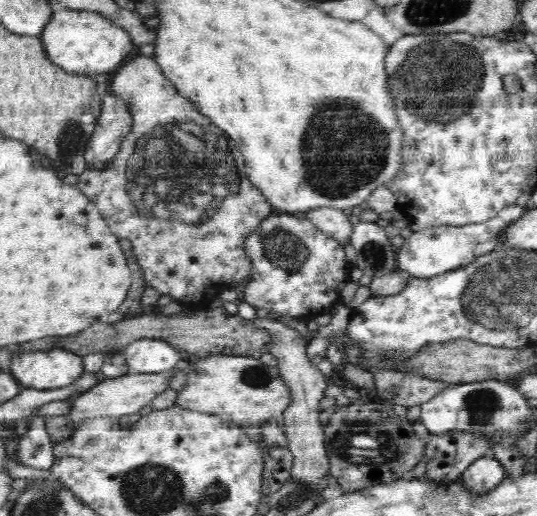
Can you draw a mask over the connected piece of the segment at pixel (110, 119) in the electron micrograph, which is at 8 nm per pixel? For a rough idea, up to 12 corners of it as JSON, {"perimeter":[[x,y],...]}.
{"perimeter":[[112,91],[85,149],[105,167],[131,132],[129,104]]}

